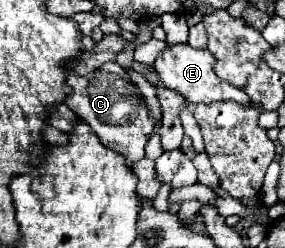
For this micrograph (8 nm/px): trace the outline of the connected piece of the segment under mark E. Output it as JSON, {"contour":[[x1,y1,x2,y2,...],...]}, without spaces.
{"contour":[[174,44,170,48,166,48,154,62,154,68,158,70,162,82,166,88,172,88,176,92,180,92,184,98,188,98,188,102,192,104,198,104,198,102,204,102,204,104,212,104,212,102,238,102,240,106,250,106,250,100,248,100,248,94,224,80,220,80,214,72,214,64,216,64,216,58,208,52,208,50,196,50,188,44]]}

